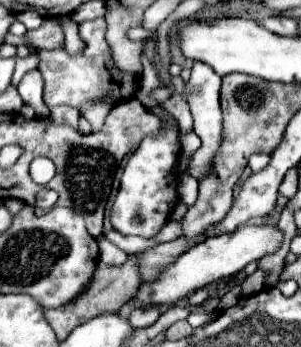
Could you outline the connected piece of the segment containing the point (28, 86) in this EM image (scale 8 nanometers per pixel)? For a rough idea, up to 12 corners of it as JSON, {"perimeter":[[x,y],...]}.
{"perimeter":[[38,69],[18,83],[18,93],[38,117],[48,117],[42,101],[44,79]]}

